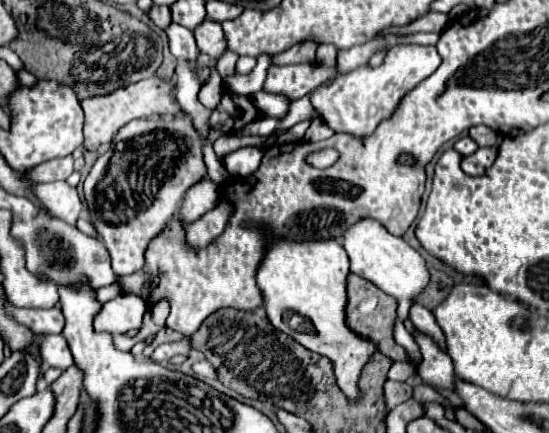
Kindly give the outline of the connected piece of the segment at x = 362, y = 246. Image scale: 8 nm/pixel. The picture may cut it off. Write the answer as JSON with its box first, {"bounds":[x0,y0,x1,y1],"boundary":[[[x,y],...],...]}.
{"bounds":[342,219,430,366],"boundary":[[[360,219],[352,227],[348,227],[346,233],[344,233],[342,245],[346,247],[352,273],[372,281],[376,287],[380,287],[388,295],[396,297],[396,301],[398,301],[398,311],[396,311],[398,317],[396,317],[394,325],[394,339],[397,344],[407,351],[411,362],[418,366],[422,361],[422,355],[414,338],[406,330],[404,321],[408,319],[408,309],[410,309],[414,297],[430,281],[430,275],[428,275],[428,269],[426,269],[426,263],[424,263],[422,255],[418,251],[414,251],[404,239],[390,235],[382,227],[382,223],[378,223],[376,219]]]}

